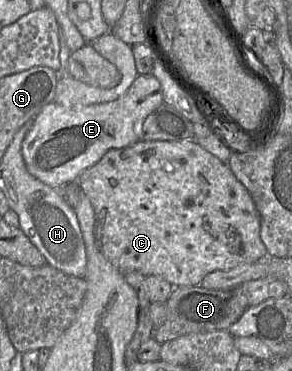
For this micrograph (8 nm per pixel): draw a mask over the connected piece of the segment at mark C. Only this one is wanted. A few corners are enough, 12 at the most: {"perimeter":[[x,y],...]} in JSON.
{"perimeter":[[196,139],[110,149],[77,183],[121,272],[196,286],[269,256]]}

